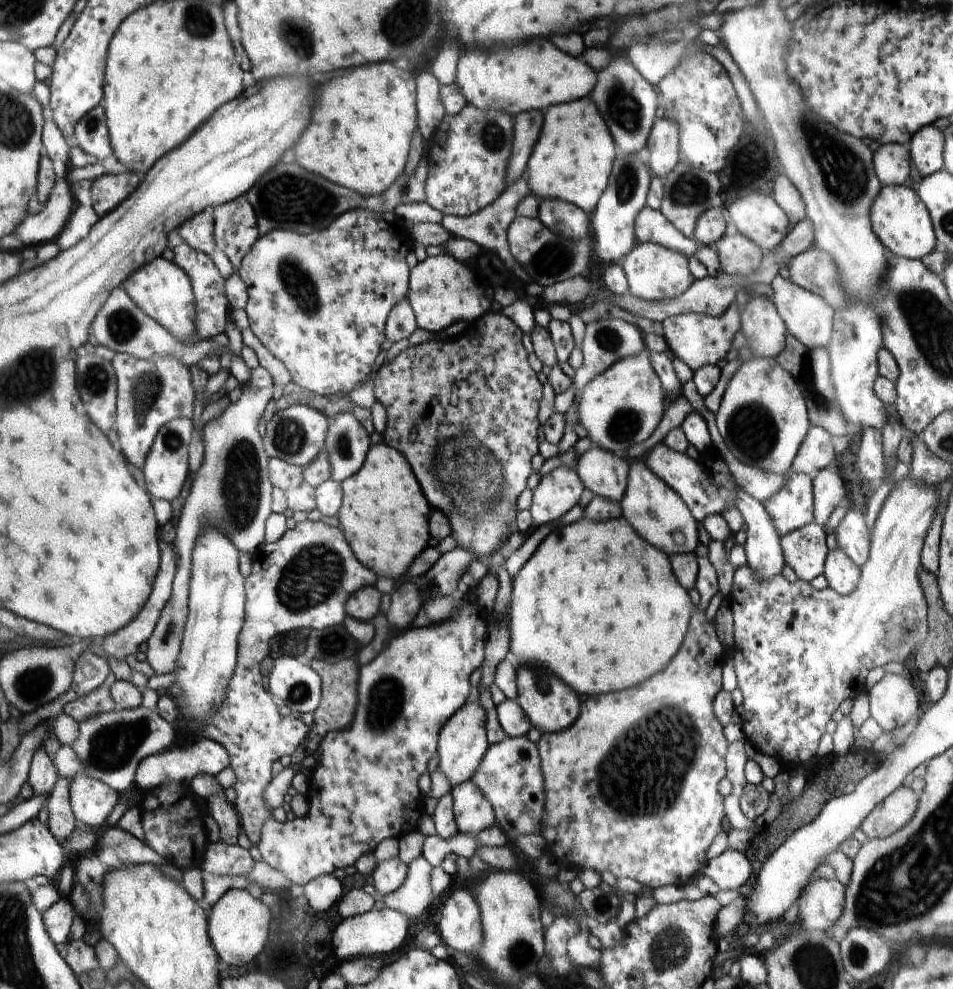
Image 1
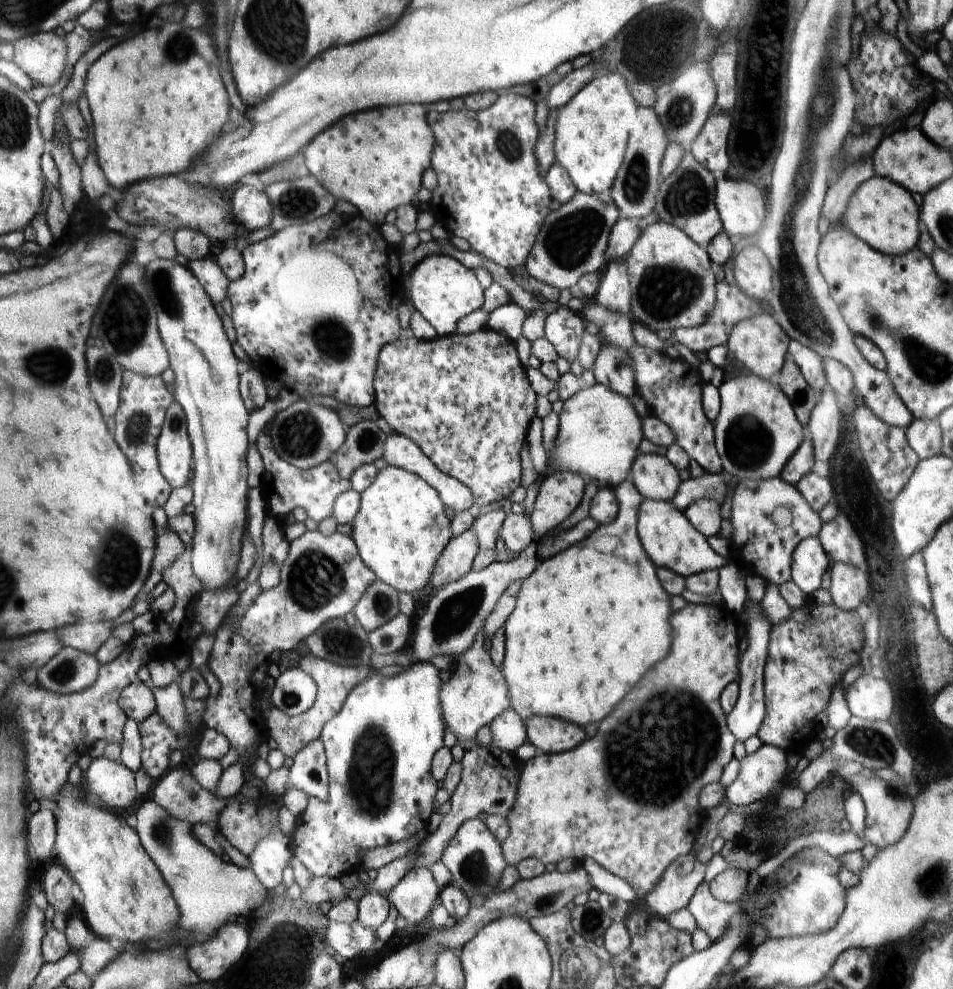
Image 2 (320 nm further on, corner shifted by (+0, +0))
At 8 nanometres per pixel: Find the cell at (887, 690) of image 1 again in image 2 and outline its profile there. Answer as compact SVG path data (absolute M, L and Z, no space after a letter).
M863 673L845 687L845 699L852 715L872 722L886 722L894 708L889 681Z

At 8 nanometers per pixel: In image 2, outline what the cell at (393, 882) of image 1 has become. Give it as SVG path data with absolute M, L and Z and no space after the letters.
M368 892L358 894L358 916L357 920L362 926L376 931L378 926L384 924L390 910L390 902L384 893Z

